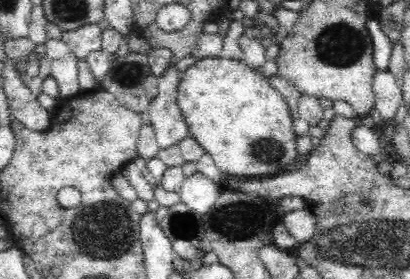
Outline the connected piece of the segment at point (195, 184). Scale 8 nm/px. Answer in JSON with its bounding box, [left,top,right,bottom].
[179,170,223,215]

